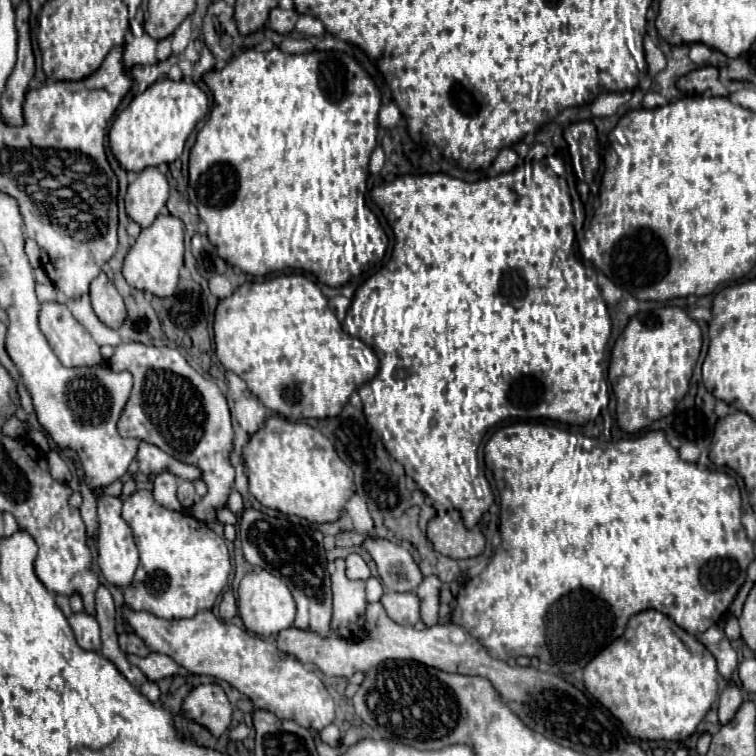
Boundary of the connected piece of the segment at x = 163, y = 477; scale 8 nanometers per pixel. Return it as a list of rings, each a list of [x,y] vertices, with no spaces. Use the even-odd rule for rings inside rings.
[[[159,473],[153,481],[153,497],[159,505],[171,511],[183,511],[181,503],[177,501],[177,477],[173,473]]]

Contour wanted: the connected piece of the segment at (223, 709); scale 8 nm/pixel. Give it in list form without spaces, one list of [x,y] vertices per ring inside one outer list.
[[[207,683],[195,687],[183,701],[183,715],[201,727],[209,729],[213,737],[221,737],[231,723],[233,707],[219,685]]]

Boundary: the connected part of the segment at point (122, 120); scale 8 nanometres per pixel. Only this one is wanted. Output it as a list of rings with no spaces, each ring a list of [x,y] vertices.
[[[167,77],[159,79],[139,93],[113,121],[109,129],[109,147],[115,159],[127,171],[143,171],[145,167],[157,167],[161,163],[173,163],[181,153],[189,133],[195,129],[209,111],[209,101],[205,91],[201,91],[191,79],[171,81]]]

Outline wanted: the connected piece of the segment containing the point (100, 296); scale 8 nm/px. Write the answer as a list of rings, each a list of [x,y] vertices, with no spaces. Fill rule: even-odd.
[[[101,273],[91,283],[91,305],[97,317],[111,329],[119,329],[123,325],[123,319],[127,319],[123,297],[117,293],[115,285],[107,279],[105,273]]]

